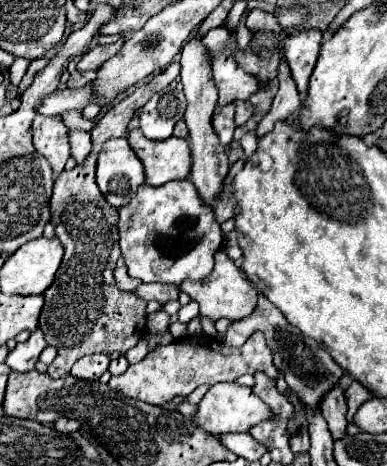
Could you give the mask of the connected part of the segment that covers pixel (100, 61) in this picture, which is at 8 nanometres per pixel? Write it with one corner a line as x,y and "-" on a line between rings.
118,41
118,43
112,43
112,45
98,45
90,51
86,51
82,55
82,59
78,61
78,71
80,73
86,73
86,71
98,71
110,57
114,57
120,47
122,47
124,41

